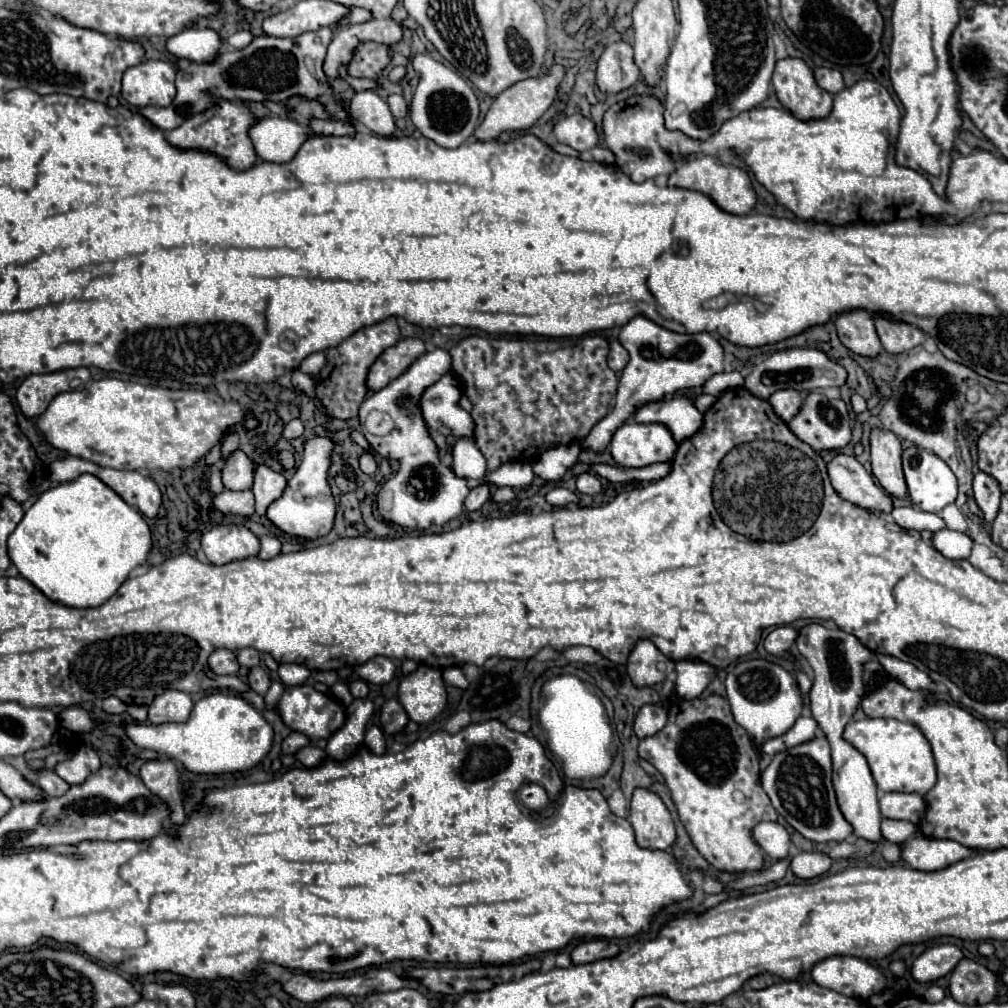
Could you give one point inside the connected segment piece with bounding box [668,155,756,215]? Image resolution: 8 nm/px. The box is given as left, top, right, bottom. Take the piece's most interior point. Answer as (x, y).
(729, 187)

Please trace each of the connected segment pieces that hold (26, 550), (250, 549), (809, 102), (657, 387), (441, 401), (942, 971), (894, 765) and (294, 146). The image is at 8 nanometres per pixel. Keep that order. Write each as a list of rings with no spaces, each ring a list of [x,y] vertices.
[[[90,473],[44,491],[8,537],[8,555],[10,561],[18,567],[20,575],[40,589],[50,601],[74,609],[100,607],[106,603],[128,579],[130,571],[146,561],[150,547],[150,529],[140,511],[124,503],[116,491]]]
[[[216,525],[202,535],[202,551],[214,565],[224,565],[248,557],[256,557],[260,551],[258,537],[244,525]]]
[[[782,59],[776,63],[772,85],[780,103],[800,121],[824,119],[832,111],[832,95],[820,89],[812,71],[802,59]]]
[[[636,315],[624,325],[618,339],[622,347],[630,353],[630,361],[620,375],[616,407],[610,415],[596,423],[596,427],[592,427],[592,431],[584,439],[584,447],[598,453],[610,443],[614,431],[634,413],[636,407],[648,401],[658,401],[664,395],[674,395],[676,391],[700,389],[706,379],[724,371],[724,349],[710,333],[682,335],[656,325],[644,315]]]
[[[446,373],[444,379],[428,387],[420,400],[420,407],[424,420],[430,431],[440,431],[442,435],[452,435],[456,439],[468,437],[474,439],[474,421],[470,413],[464,411],[464,417],[454,417],[456,397],[452,395],[454,377],[452,373]]]
[[[936,945],[926,949],[910,969],[910,977],[916,983],[930,983],[950,973],[962,959],[962,951],[954,945]]]
[[[862,719],[848,723],[844,739],[852,743],[866,759],[872,771],[872,777],[882,791],[902,791],[926,795],[936,785],[936,763],[928,739],[922,731],[898,719]]]
[[[286,117],[262,119],[250,129],[250,139],[258,157],[270,163],[288,163],[296,157],[304,141],[314,135],[310,127],[298,125]]]

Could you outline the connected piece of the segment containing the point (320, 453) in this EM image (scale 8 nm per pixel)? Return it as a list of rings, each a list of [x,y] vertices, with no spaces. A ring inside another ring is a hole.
[[[314,437],[304,445],[304,459],[292,479],[288,481],[282,497],[278,497],[266,511],[266,517],[284,533],[314,539],[324,537],[334,527],[336,503],[328,485],[328,467],[330,467],[330,449],[332,441],[328,437]]]

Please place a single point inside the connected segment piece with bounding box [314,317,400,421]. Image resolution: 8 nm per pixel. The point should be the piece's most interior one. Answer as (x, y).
(340, 388)

